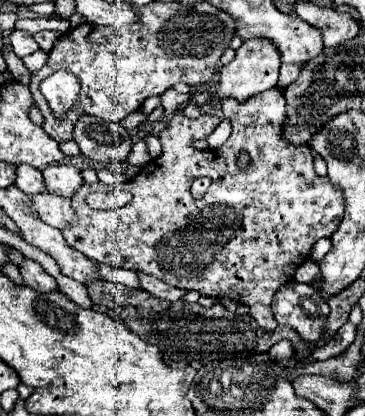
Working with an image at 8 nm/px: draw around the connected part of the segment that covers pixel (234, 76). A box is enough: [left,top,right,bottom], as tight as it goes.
[216,38,280,102]

